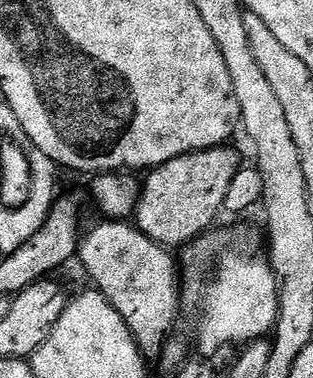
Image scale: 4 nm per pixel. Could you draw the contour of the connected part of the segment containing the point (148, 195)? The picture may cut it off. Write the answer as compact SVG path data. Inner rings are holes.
M226 145L187 153L152 168L143 179L141 197L135 212L135 226L164 247L184 248L216 224L213 222L217 214L222 214L227 189L231 181L235 181L235 173L242 166L240 153L233 145Z

